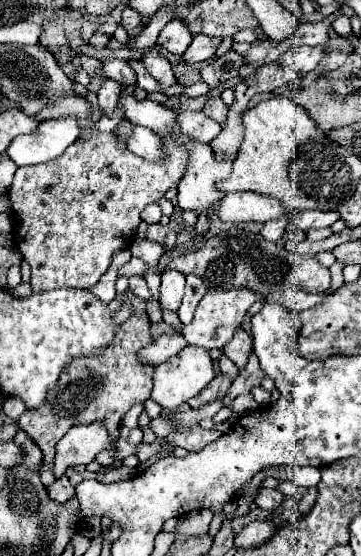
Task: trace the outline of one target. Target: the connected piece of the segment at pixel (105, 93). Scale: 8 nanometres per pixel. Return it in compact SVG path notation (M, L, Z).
M106 79L98 91L98 105L104 113L112 113L116 103L118 103L118 97L120 97L120 89L122 83L120 81L114 81L114 79Z

